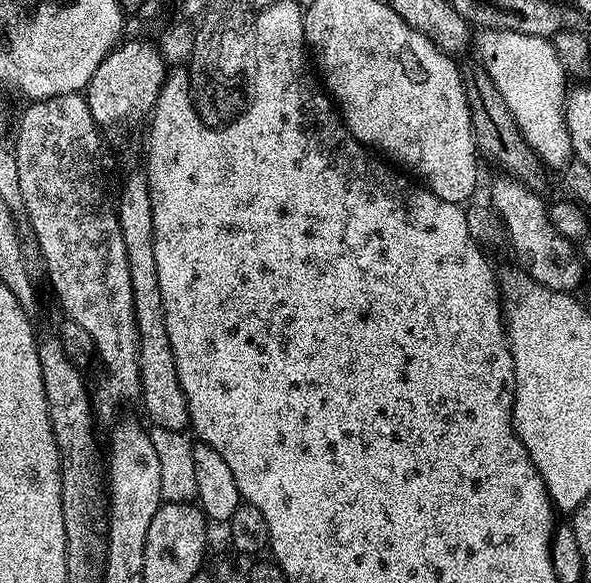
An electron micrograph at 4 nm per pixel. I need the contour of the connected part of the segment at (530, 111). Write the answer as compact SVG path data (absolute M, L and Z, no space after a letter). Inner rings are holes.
M483 29L478 32L477 47L478 43L479 59L483 62L480 63L482 70L487 71L493 85L497 85L497 93L505 97L505 105L509 105L509 113L513 113L525 141L548 168L566 167L573 155L565 114L565 104L569 94L569 86L567 87L569 76L557 57L554 42L551 39L543 39L539 35Z

